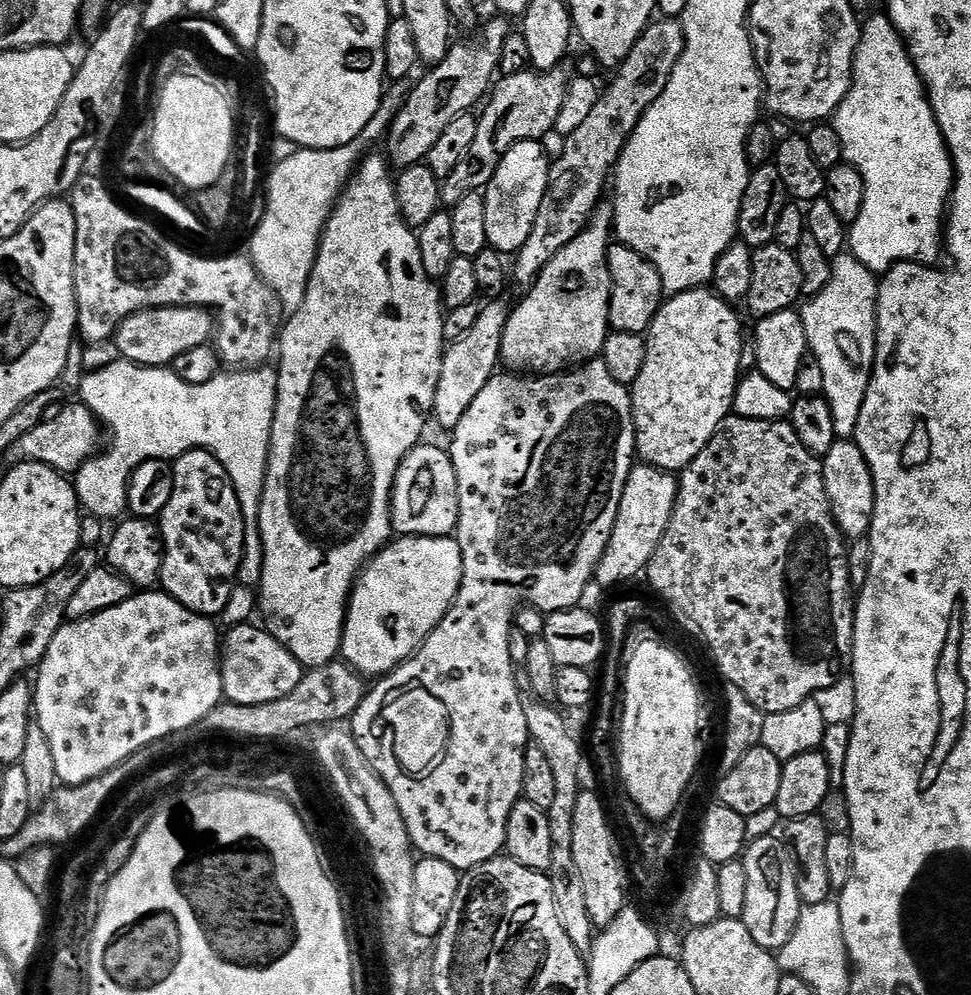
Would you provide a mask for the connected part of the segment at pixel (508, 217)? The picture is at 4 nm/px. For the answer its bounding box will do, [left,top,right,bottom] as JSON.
[484,140,550,254]

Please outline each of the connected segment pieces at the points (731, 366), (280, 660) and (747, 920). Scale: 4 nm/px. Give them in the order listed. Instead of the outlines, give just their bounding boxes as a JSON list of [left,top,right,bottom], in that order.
[[630,287,746,473],[221,624,304,705],[742,834,802,950]]

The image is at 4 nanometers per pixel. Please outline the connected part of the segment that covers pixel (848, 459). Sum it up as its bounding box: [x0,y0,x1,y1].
[822,438,876,541]

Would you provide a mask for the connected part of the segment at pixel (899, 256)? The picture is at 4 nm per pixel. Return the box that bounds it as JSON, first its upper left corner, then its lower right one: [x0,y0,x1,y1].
[830,14,954,274]

